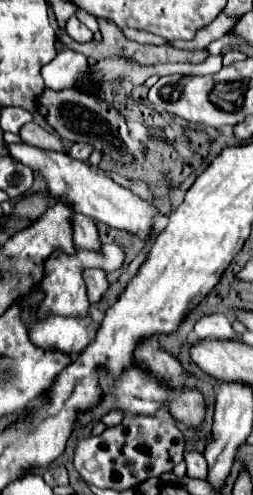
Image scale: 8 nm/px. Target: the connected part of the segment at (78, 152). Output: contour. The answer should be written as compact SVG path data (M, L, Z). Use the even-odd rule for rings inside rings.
M75 144L75 146L69 148L69 156L77 158L77 160L87 160L93 150L95 148L89 148L89 144Z

